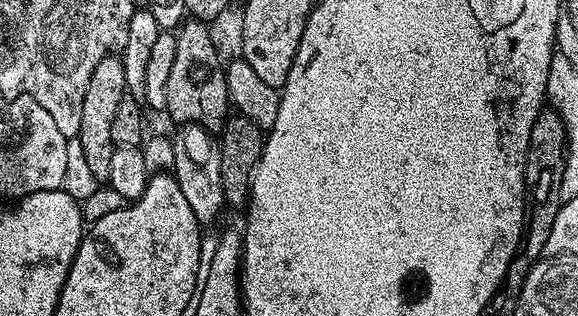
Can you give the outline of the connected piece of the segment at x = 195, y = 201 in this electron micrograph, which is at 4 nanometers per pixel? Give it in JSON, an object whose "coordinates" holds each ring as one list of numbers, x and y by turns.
{"coordinates":[[182,124,175,130,170,136,174,150,171,175,176,177,178,190,182,190,190,210,194,210,194,218,198,218,202,226,208,226,219,218,220,208,225,207,220,145,217,137,201,124]]}

